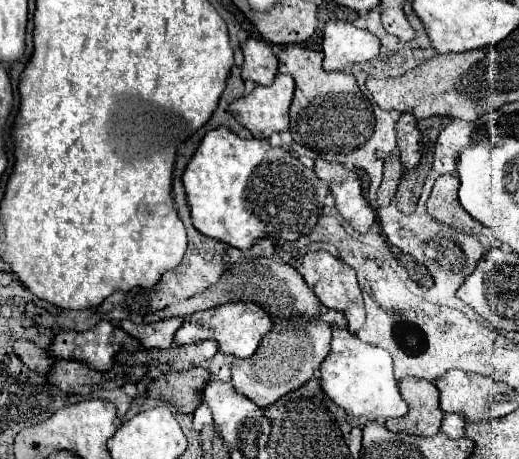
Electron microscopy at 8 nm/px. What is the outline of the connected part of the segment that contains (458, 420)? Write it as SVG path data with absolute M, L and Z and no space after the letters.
M445 414L441 432L449 438L463 438L465 436L465 418L461 414Z

